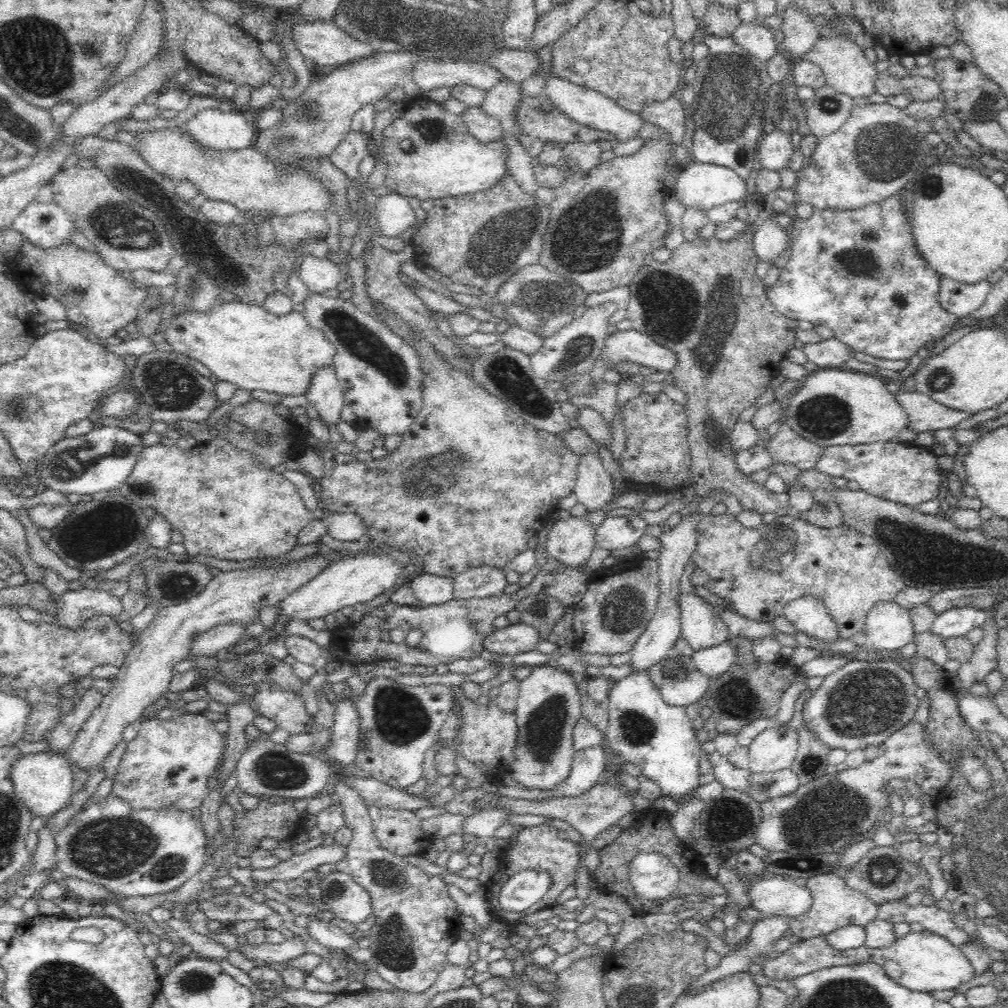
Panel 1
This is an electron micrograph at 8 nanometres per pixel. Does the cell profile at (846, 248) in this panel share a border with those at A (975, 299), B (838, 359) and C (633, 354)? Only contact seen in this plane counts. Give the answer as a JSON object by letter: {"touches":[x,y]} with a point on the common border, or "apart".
{"A":{"touches":[941,304]},"B":{"touches":[845,343]},"C":"apart"}

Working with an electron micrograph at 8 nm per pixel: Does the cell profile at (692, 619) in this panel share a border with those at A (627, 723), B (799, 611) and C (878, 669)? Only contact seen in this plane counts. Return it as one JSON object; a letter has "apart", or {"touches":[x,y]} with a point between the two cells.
{"A":"apart","B":"apart","C":"apart"}

